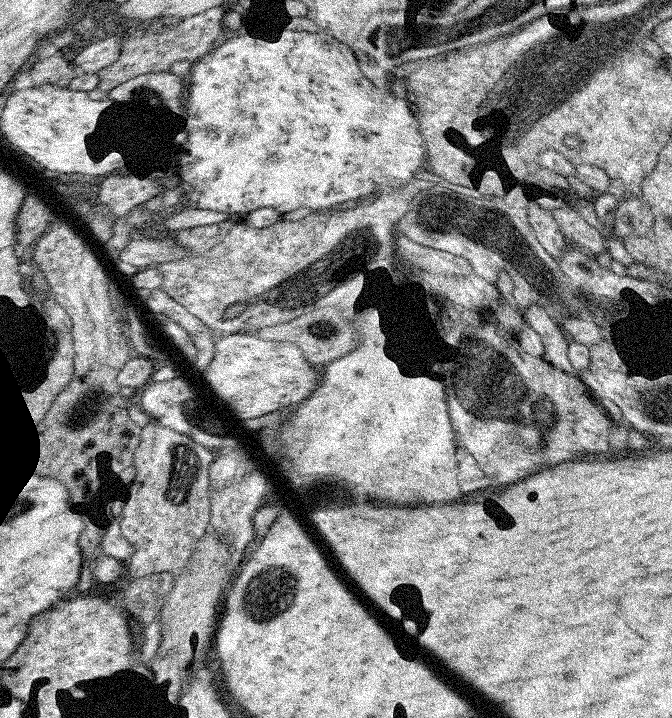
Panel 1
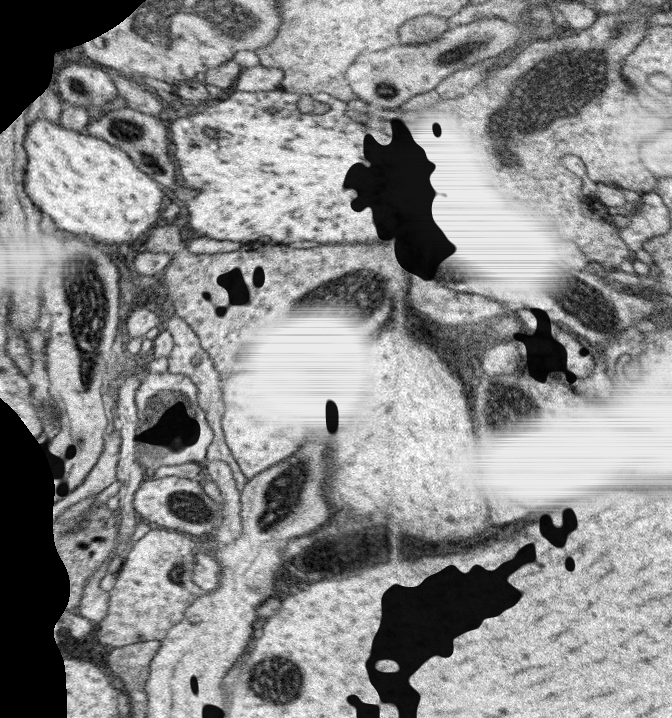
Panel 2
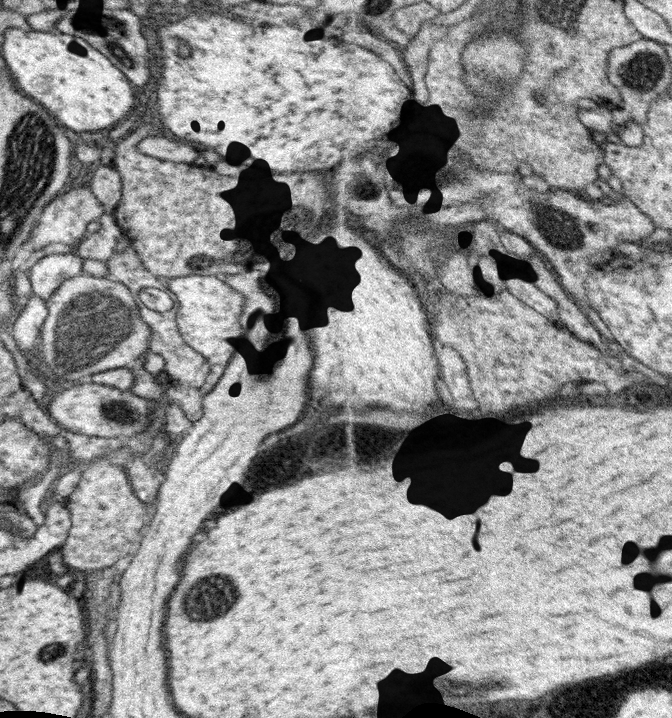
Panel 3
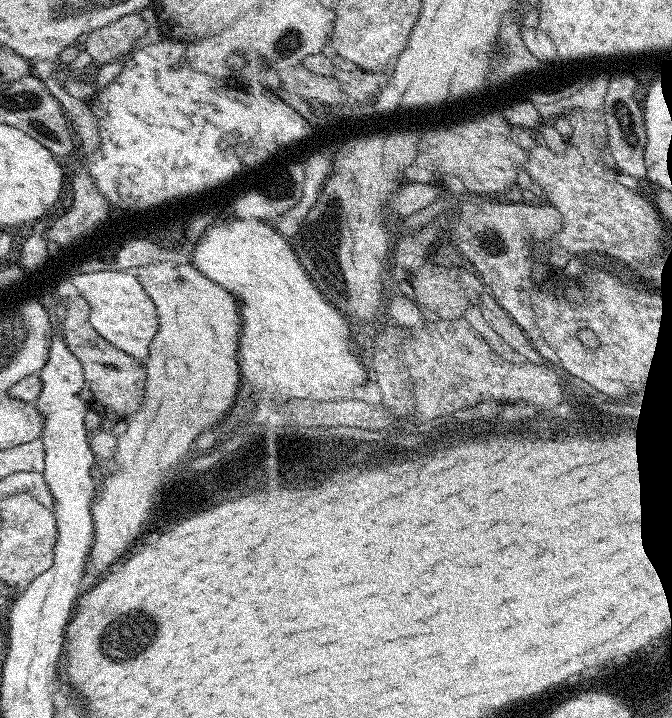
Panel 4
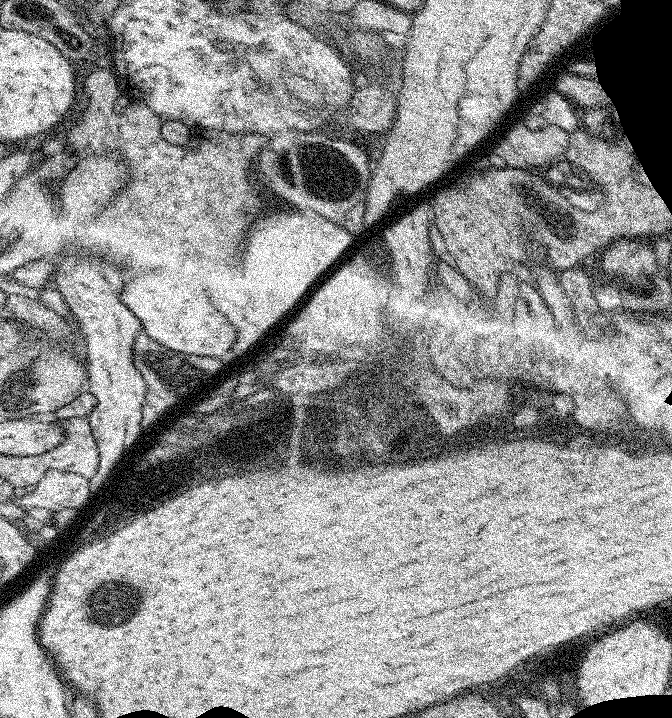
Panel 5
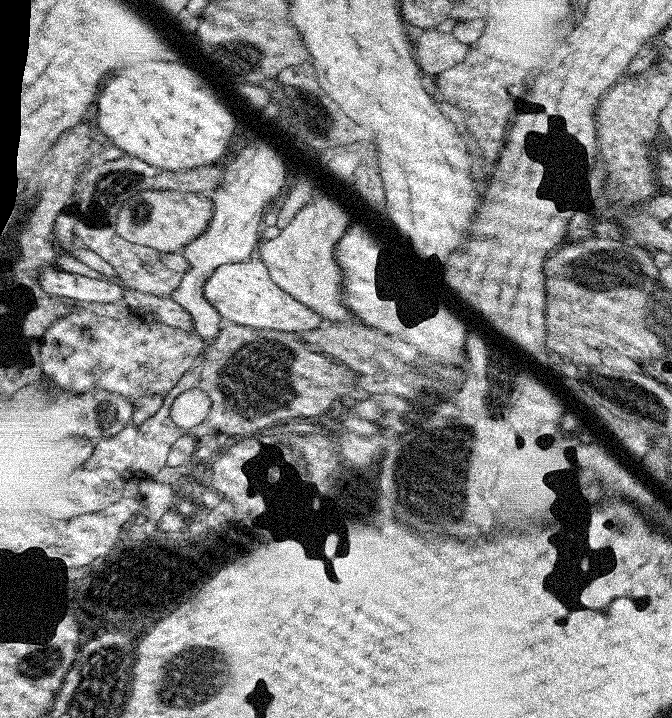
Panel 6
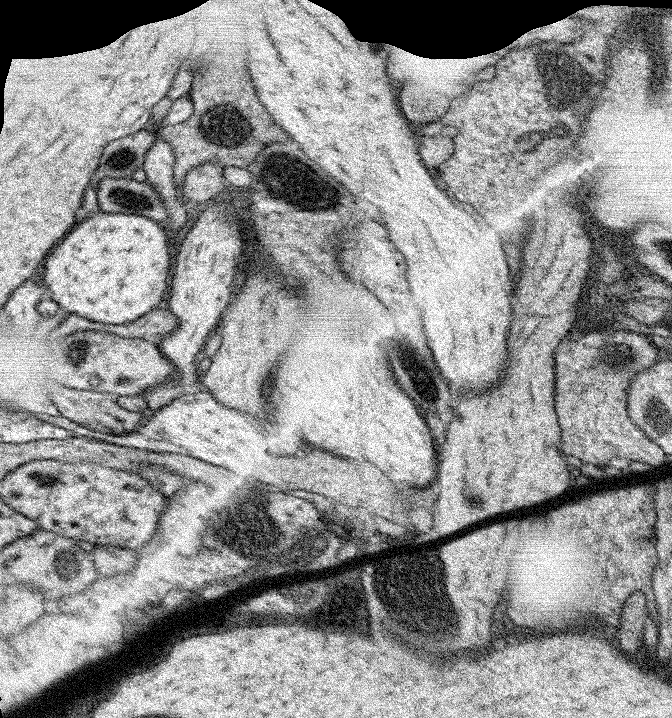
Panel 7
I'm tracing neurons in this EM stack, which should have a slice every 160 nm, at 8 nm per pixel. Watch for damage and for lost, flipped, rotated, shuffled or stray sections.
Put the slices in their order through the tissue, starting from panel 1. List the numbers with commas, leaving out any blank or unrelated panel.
1, 2, 3, 4, 5, 6, 7

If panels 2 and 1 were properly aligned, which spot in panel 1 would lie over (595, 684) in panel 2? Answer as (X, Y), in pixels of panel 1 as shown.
(548, 645)

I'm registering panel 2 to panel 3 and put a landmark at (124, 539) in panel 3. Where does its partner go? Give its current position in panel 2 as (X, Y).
(166, 617)

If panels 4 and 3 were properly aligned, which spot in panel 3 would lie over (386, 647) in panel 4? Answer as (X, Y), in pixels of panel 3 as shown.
(464, 617)

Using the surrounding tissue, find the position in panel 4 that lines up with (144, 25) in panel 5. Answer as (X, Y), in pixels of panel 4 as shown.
(137, 120)

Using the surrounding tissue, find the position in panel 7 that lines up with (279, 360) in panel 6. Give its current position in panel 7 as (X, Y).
(265, 498)

